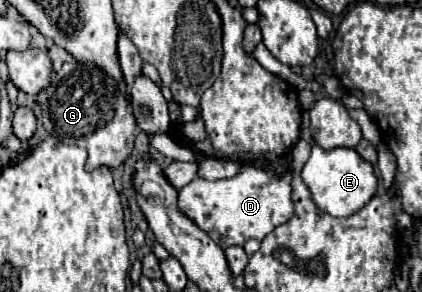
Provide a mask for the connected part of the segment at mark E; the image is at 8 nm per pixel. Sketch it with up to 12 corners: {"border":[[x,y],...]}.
{"border":[[313,145],[301,177],[313,201],[349,217],[377,193],[355,149]]}

